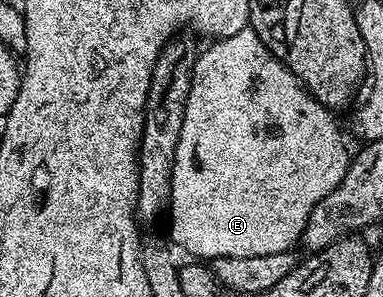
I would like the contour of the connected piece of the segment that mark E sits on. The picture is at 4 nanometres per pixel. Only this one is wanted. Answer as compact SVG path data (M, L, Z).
M247 26L240 33L232 33L232 37L227 39L220 39L209 44L211 47L199 54L197 61L194 63L194 76L192 77L192 85L190 92L186 98L186 108L184 109L184 125L180 129L180 141L176 145L176 157L174 158L174 168L172 169L172 197L170 198L170 206L168 208L168 219L170 215L170 239L169 242L175 248L183 247L187 251L187 256L197 257L202 261L209 261L216 257L260 257L264 253L280 253L281 251L288 251L293 248L295 244L301 240L304 233L304 225L308 221L308 217L312 213L312 209L316 209L316 205L320 201L324 201L324 197L328 197L328 193L332 193L332 189L336 189L336 185L340 185L340 181L346 172L346 164L348 162L348 151L342 148L342 135L338 132L338 123L335 116L332 114L330 108L326 107L320 101L316 101L311 97L310 92L299 83L296 76L294 76L289 69L284 66L277 57L264 45L264 41L260 41L260 37L254 32L254 28Z

